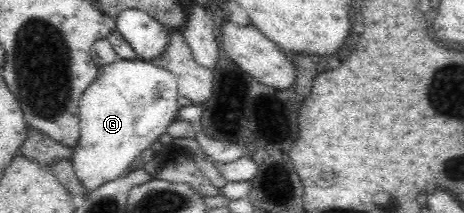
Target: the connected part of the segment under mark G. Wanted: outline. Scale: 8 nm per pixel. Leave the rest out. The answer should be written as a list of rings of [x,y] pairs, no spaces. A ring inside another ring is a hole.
[[[118,58],[115,62],[98,69],[95,80],[83,91],[78,102],[80,139],[71,160],[86,192],[93,192],[102,184],[121,177],[124,169],[130,166],[135,158],[146,156],[149,146],[176,120],[180,107],[177,103],[180,96],[178,86],[177,79],[168,70],[141,58],[133,60]]]

